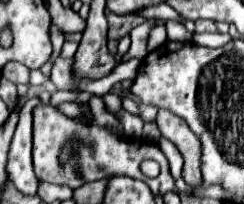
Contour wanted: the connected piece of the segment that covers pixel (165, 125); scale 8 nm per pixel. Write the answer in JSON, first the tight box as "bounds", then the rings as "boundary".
{"bounds":[156,109,202,187],"boundary":[[[158,109],[156,125],[158,125],[162,137],[166,137],[168,141],[172,141],[180,149],[180,153],[184,157],[182,179],[192,187],[200,185],[202,182],[200,171],[200,139],[188,129],[188,125],[180,117],[168,113],[166,109]]]}

